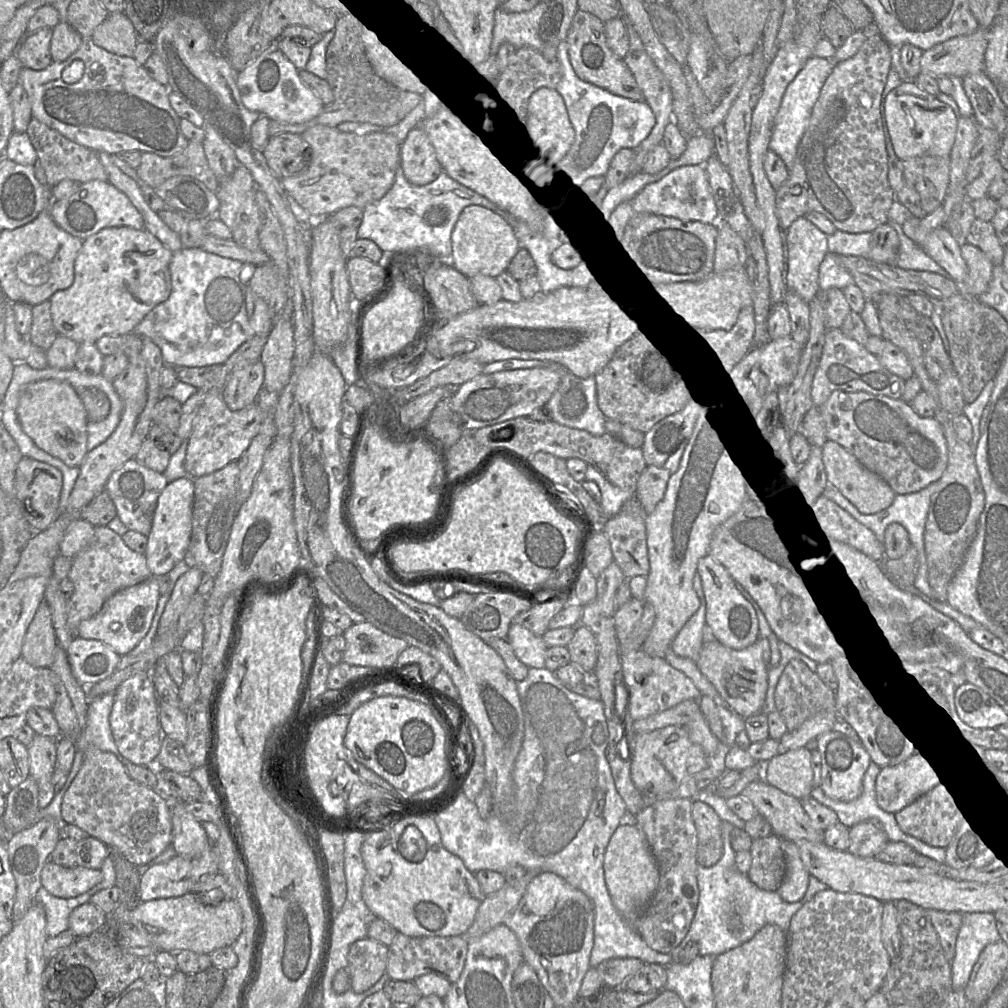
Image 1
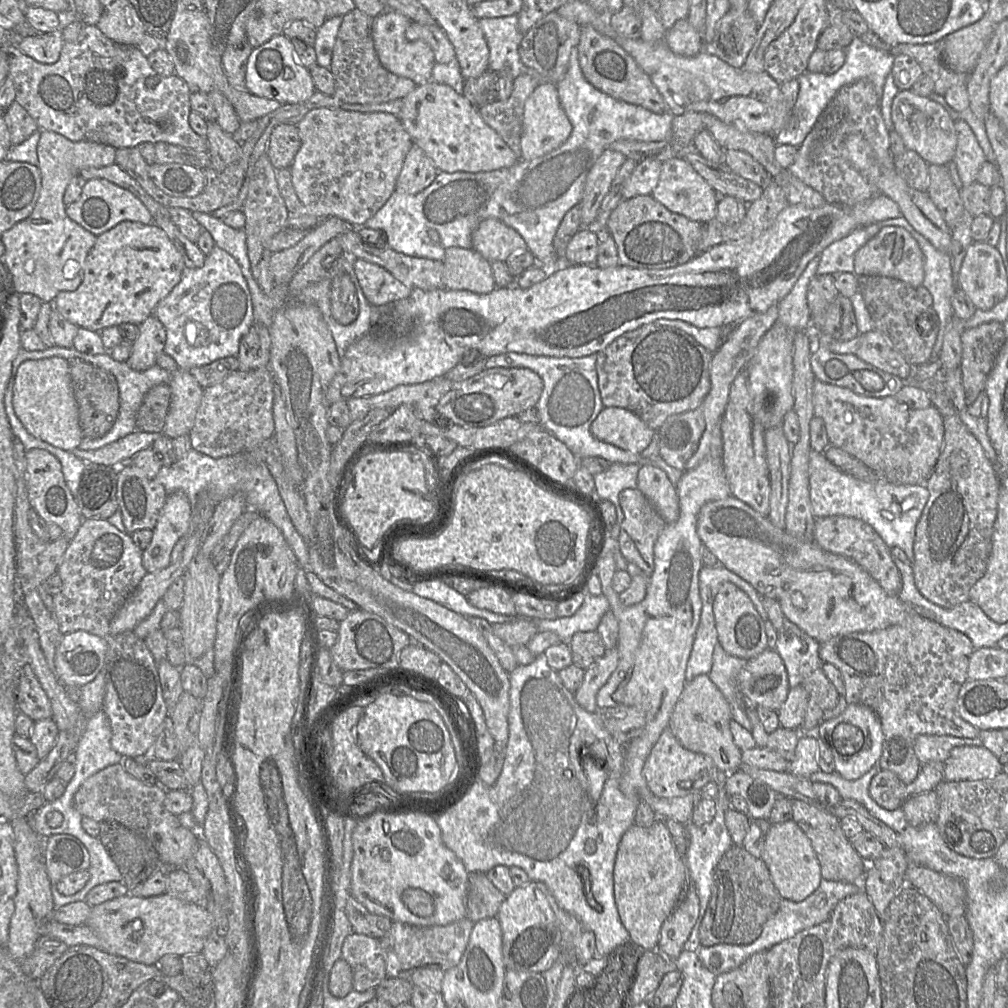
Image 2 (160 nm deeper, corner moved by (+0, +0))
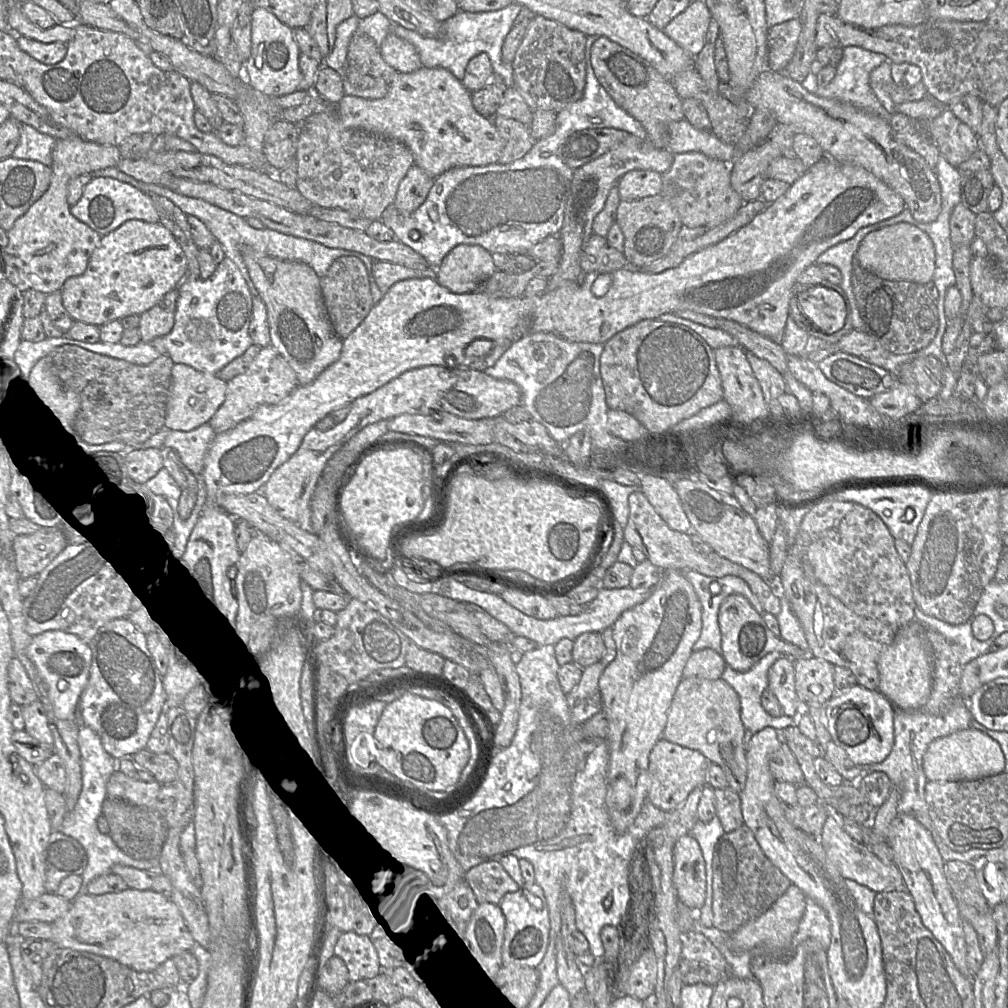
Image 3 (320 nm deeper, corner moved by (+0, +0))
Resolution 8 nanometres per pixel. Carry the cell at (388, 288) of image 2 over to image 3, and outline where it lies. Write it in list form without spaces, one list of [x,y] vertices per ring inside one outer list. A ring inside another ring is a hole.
[[[374,261],[372,276],[380,291],[385,294],[392,285],[402,280],[425,277],[436,279],[436,268],[430,266],[425,270],[415,270],[391,262]]]

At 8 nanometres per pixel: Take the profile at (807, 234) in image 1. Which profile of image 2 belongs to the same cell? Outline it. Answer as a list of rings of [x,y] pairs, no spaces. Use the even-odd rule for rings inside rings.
[[[819,256],[808,263],[791,291],[777,304],[777,320],[792,331],[805,330],[811,325],[807,305],[807,288],[810,280],[816,274],[818,263]]]

